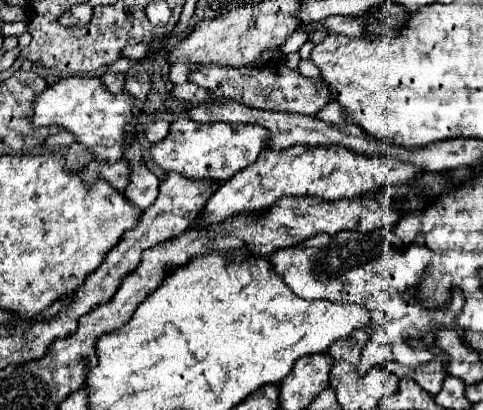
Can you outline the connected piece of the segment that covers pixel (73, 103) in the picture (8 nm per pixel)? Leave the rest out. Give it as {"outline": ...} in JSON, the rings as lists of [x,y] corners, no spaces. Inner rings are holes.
{"outline":[[[68,77],[50,85],[44,93],[36,95],[34,101],[34,127],[60,127],[66,129],[82,143],[92,159],[104,163],[116,163],[122,159],[122,141],[124,141],[124,125],[130,121],[130,107],[134,105],[134,97],[128,93],[108,93],[108,89],[100,83],[98,77]]]}

